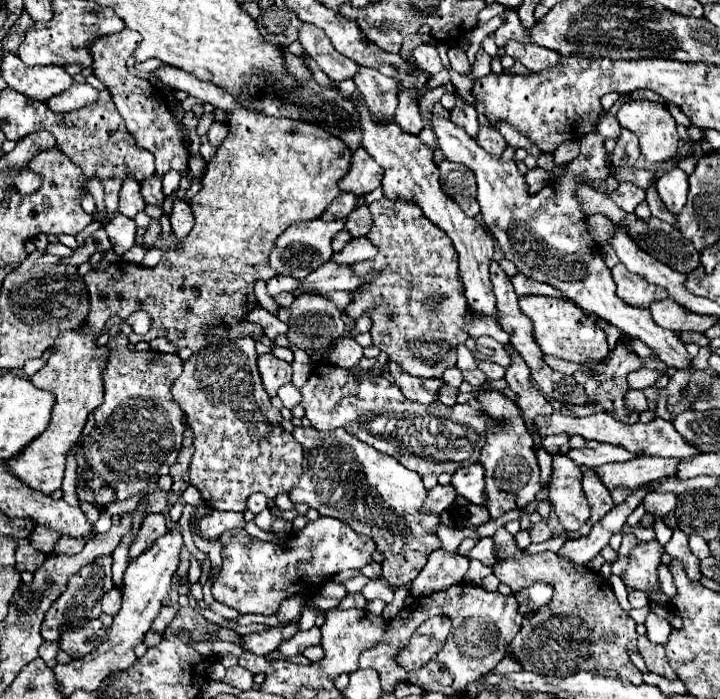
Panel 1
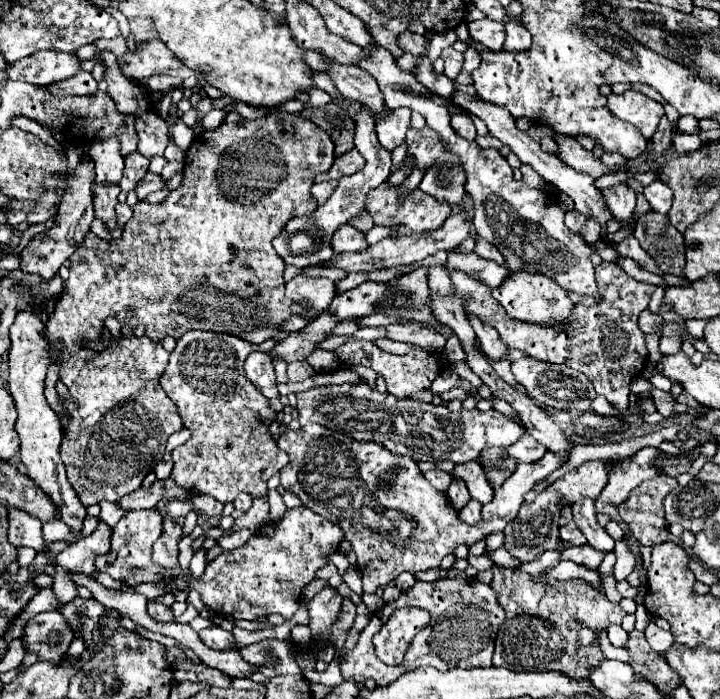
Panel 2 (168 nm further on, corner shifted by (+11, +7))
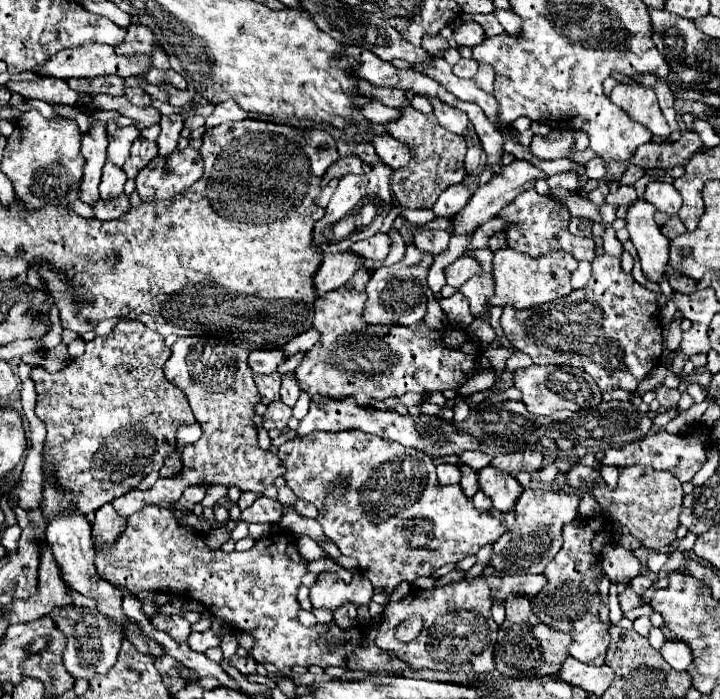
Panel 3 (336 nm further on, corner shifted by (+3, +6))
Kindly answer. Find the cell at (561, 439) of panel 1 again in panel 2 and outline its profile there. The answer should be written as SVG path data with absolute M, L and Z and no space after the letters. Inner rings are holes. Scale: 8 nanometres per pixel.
M525 434L521 436L521 440L517 440L513 446L507 448L509 458L513 458L515 462L537 462L545 456L545 446L539 444L533 436Z

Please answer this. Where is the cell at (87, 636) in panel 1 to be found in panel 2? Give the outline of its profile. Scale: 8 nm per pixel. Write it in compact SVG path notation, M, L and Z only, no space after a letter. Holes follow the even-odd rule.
M41 612L27 622L21 640L29 654L37 654L39 660L59 664L73 640L73 632L69 634L59 612Z

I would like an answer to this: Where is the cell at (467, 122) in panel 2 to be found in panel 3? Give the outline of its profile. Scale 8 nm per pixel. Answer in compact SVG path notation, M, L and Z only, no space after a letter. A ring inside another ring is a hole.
M431 99L431 103L435 107L435 117L437 117L441 127L449 129L455 135L463 135L469 129L469 119L463 111L455 109L455 107L449 107L449 105L445 105L437 99Z

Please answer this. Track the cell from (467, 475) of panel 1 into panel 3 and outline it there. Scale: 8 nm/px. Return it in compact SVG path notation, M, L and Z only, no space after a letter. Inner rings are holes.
M483 467L477 471L477 479L481 491L491 497L493 507L499 511L511 511L515 501L523 493L523 487L513 479L513 475L501 473L501 469Z

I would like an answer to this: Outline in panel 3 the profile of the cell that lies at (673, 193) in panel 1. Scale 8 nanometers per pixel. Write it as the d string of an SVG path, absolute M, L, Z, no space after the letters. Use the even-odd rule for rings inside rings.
M659 179L647 185L645 201L649 201L657 211L663 211L669 215L677 215L677 211L681 209L681 195L677 193L677 189L671 183L665 183Z

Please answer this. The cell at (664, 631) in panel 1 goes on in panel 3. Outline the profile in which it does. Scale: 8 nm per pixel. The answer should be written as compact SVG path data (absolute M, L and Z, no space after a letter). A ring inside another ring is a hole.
M665 639L663 645L659 647L659 653L665 657L665 661L677 669L677 671L685 671L687 665L691 663L691 649L683 643L683 641L675 641L675 639Z

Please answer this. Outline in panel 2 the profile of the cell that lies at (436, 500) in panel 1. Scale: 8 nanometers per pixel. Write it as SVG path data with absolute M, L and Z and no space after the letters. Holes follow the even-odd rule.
M429 470L429 472L425 472L425 478L437 488L437 490L447 490L449 488L449 484L451 484L451 480L453 480L453 476L449 474L449 472L443 472L443 470Z

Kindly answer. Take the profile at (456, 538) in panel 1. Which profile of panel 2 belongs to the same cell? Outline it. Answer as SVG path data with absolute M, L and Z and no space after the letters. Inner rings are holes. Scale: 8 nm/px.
M469 500L467 506L459 514L461 514L461 520L465 520L467 524L471 524L471 522L475 522L475 520L481 518L481 504L477 500Z

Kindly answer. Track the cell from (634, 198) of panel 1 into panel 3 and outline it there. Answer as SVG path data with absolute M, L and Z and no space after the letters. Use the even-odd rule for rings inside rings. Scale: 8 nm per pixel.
M637 199L627 207L625 229L629 231L631 243L635 245L641 269L647 279L659 283L665 275L665 265L669 261L669 241L661 235L659 227L653 221L655 209L645 199Z

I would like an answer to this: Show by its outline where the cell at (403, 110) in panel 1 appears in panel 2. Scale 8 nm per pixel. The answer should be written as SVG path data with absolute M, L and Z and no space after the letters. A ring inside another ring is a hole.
M397 108L389 110L389 116L385 120L375 120L375 134L379 138L379 144L393 152L397 146L405 142L405 132L411 124L411 110L409 108Z

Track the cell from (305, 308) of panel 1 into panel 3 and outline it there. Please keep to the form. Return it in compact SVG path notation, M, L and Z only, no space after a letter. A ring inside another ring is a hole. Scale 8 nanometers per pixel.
M345 251L335 255L325 255L317 273L313 275L315 297L325 297L325 293L339 289L349 281L349 277L363 265L363 259Z

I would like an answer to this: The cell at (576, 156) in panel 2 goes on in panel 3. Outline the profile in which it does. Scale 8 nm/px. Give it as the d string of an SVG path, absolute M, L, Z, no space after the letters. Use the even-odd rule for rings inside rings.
M553 129L547 137L533 137L531 153L539 159L559 159L571 157L575 151L575 137L571 129Z

